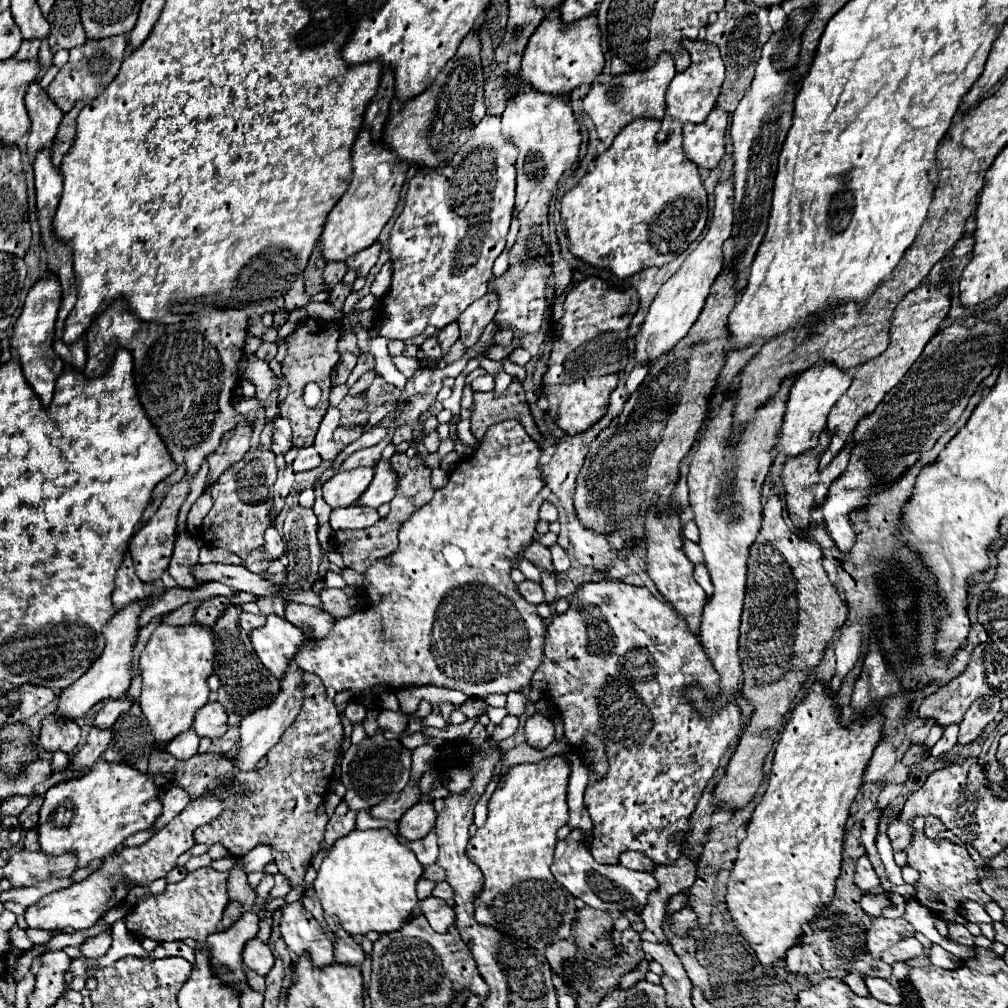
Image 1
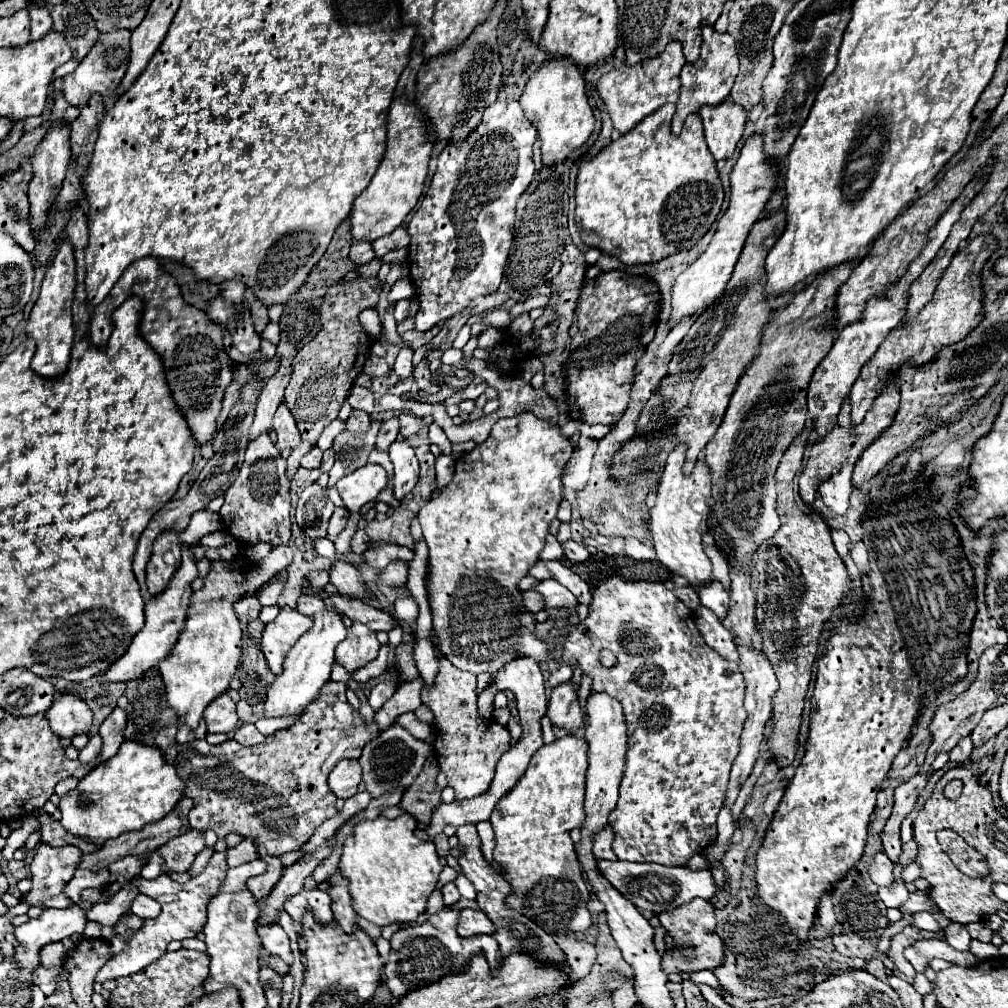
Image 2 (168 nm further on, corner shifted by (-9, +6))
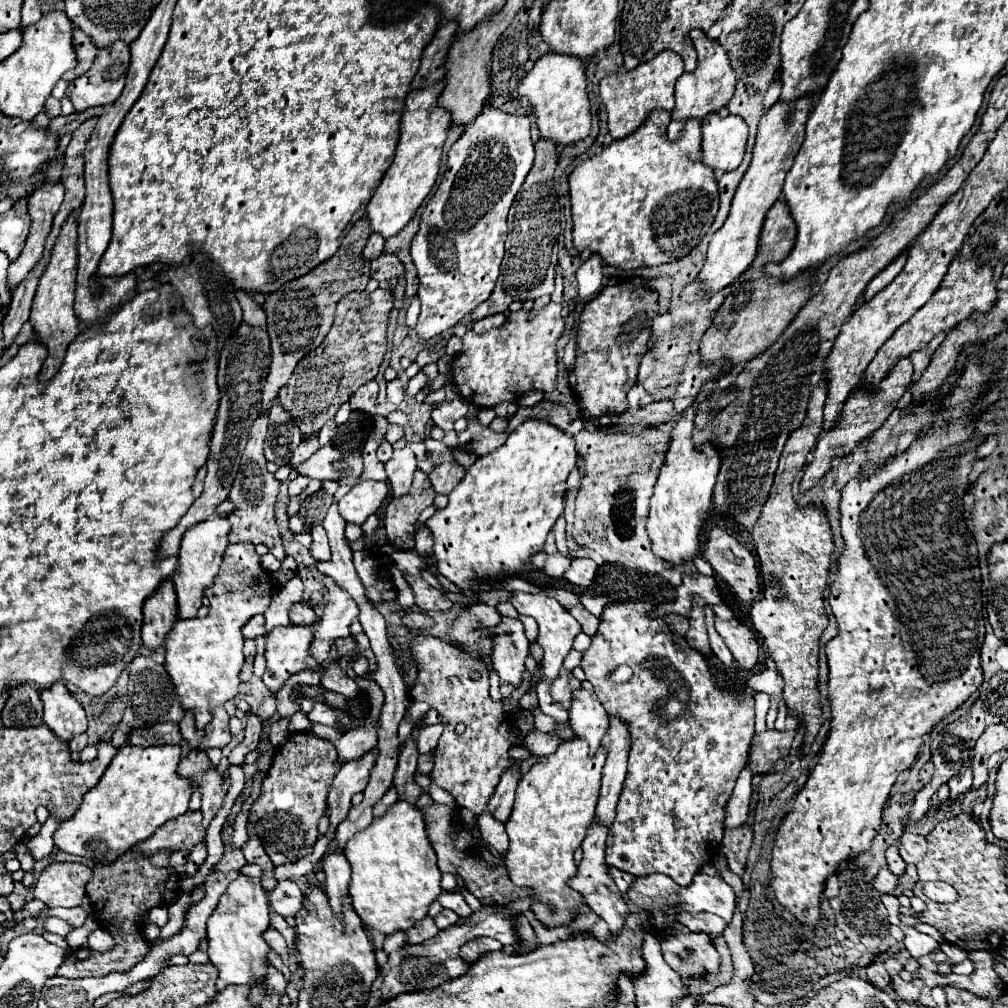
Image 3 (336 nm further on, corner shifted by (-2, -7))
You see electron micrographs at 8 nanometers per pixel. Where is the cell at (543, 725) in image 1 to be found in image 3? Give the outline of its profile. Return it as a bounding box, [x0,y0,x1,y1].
[550,669,580,711]

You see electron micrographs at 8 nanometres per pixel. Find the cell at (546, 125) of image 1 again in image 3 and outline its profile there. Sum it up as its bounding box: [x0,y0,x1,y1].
[518,53,590,147]

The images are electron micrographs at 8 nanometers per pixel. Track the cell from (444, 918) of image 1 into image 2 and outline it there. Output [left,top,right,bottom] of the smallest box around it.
[457,908,495,938]

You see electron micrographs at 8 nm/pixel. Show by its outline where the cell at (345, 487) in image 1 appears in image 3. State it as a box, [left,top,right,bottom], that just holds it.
[338,479,388,525]

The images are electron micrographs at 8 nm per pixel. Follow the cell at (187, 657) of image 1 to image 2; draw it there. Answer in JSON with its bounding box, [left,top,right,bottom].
[159,562,247,730]

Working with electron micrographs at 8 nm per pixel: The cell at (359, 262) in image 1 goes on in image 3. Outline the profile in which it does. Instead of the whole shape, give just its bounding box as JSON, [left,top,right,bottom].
[384,215,420,267]

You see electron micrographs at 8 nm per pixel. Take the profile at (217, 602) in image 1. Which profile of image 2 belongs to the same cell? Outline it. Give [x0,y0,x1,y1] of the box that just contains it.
[235,596,263,624]

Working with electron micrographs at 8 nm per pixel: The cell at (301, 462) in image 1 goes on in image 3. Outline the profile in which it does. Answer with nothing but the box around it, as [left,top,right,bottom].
[288,475,310,497]

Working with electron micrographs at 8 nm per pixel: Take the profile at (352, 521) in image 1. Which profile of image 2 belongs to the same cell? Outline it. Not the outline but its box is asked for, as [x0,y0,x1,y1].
[327,508,349,542]

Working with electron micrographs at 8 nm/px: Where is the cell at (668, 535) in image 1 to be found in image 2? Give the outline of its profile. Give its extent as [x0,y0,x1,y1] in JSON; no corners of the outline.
[649,444,711,582]

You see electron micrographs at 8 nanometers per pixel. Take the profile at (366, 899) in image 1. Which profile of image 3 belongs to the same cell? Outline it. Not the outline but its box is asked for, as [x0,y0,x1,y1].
[344,801,442,935]

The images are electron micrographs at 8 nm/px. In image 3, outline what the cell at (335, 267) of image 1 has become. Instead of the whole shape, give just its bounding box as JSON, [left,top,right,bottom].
[362,233,384,263]

